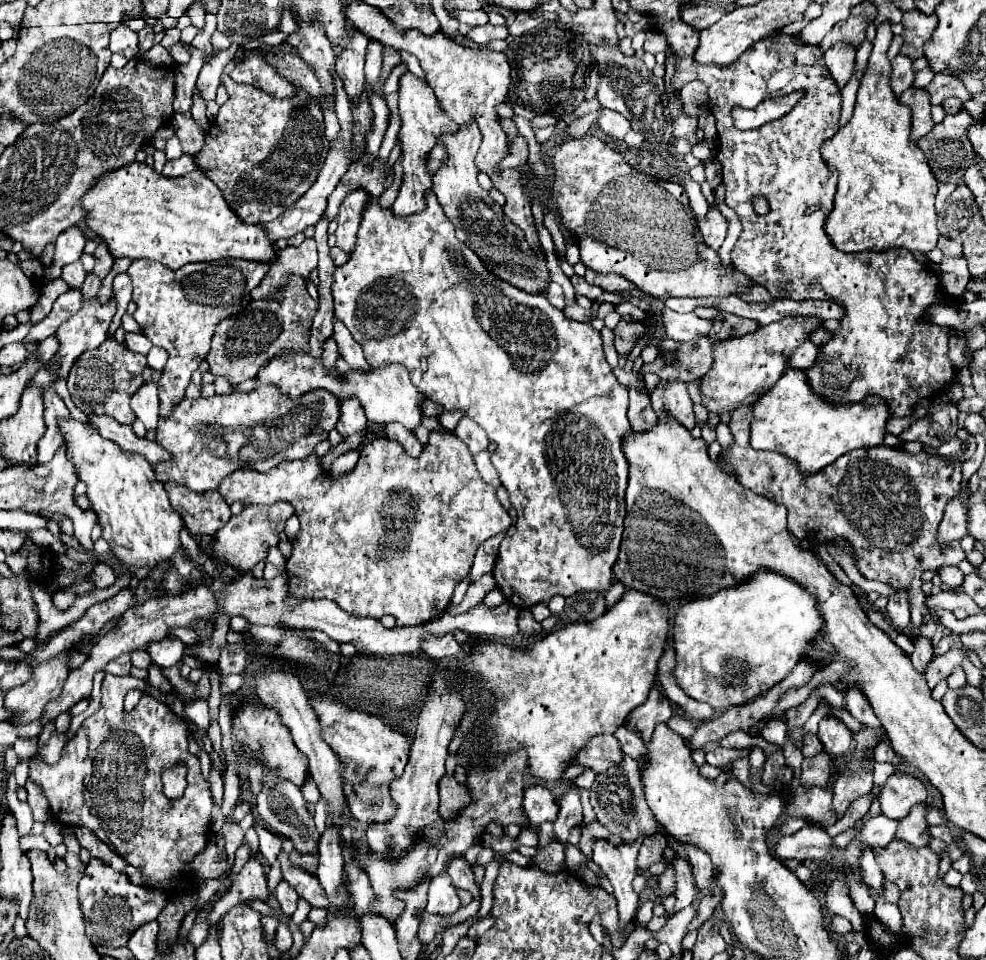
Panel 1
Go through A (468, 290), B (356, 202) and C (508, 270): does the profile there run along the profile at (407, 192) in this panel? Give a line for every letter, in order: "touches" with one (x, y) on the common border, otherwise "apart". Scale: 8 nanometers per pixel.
A: touches (412, 213)
B: apart
C: touches (446, 133)

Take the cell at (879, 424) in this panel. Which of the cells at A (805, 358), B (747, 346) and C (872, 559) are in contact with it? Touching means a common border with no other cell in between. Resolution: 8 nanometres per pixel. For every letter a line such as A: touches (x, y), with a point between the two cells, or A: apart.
A: touches (798, 368)
B: touches (773, 385)
C: touches (792, 457)

